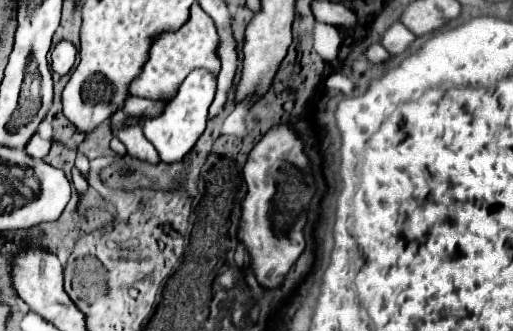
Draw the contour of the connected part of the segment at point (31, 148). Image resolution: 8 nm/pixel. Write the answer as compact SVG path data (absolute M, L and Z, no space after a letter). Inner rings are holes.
M33 135L33 139L27 145L27 153L31 153L31 157L35 159L43 159L49 153L49 149L51 149L51 141L41 139L39 135Z

